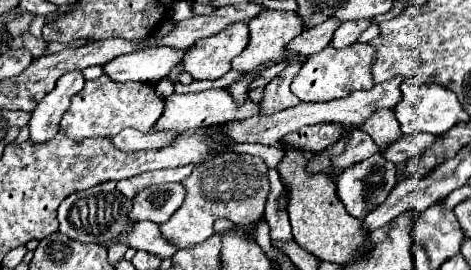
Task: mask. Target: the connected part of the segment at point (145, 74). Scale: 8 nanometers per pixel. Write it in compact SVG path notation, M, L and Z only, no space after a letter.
M172 46L136 50L104 64L104 74L116 82L160 82L182 62L186 52L188 48L176 50Z

